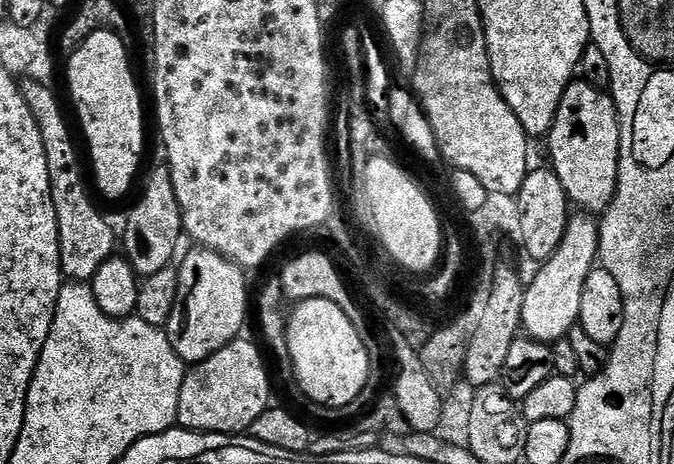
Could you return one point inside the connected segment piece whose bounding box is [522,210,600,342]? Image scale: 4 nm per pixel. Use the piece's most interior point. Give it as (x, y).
(552, 303)

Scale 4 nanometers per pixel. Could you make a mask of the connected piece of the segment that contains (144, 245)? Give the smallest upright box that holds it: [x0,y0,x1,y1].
[122,166,184,278]

